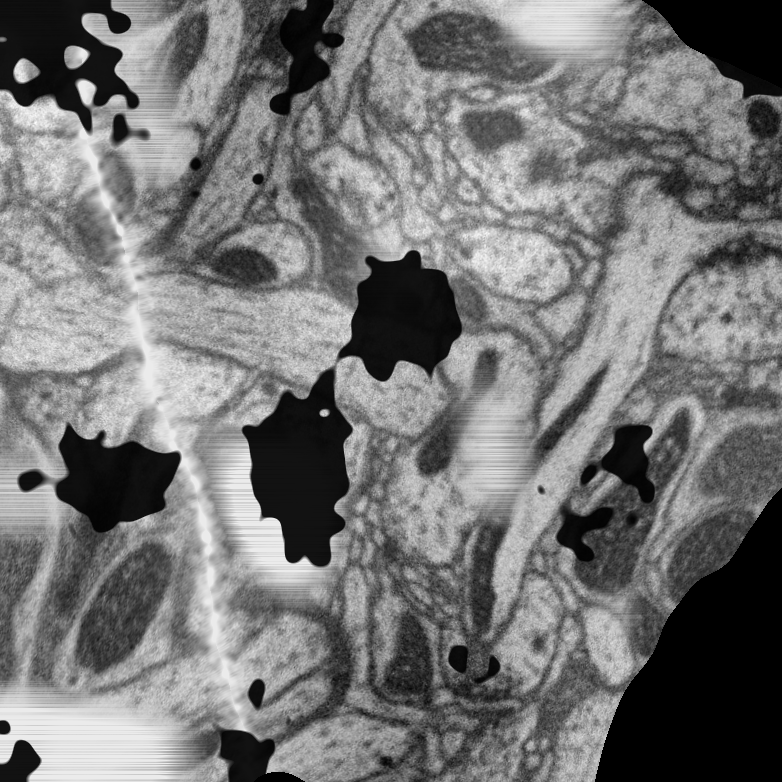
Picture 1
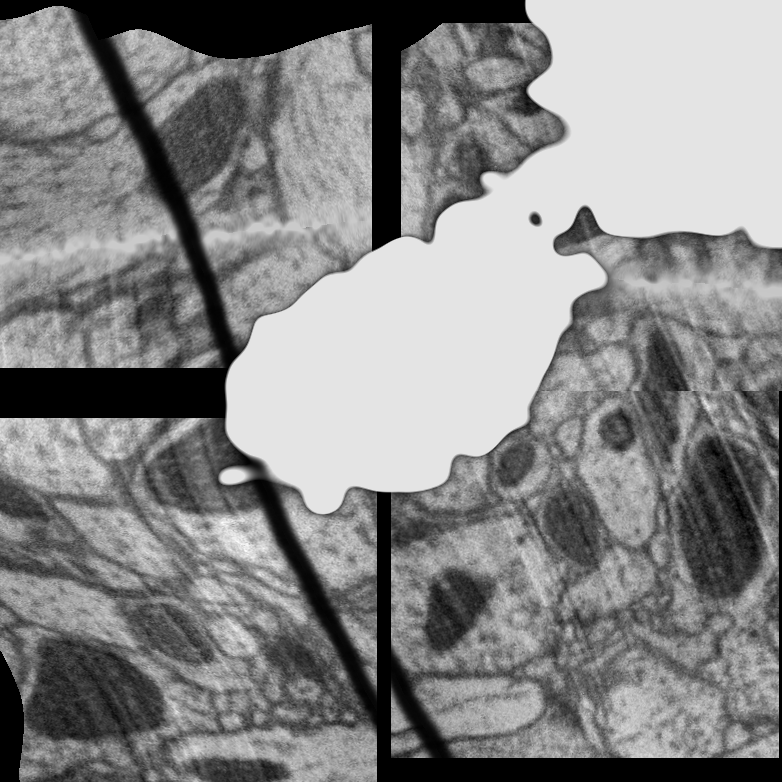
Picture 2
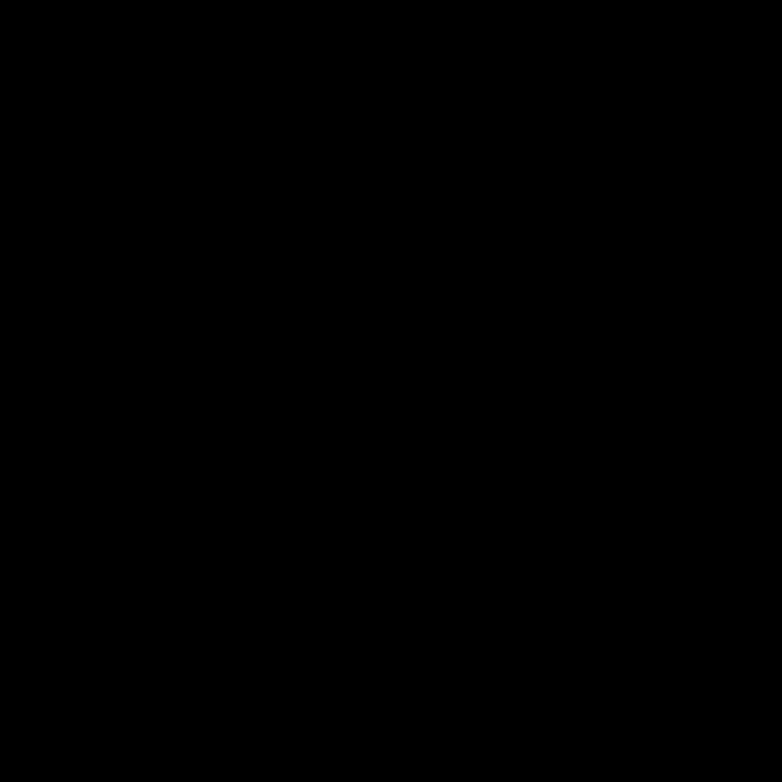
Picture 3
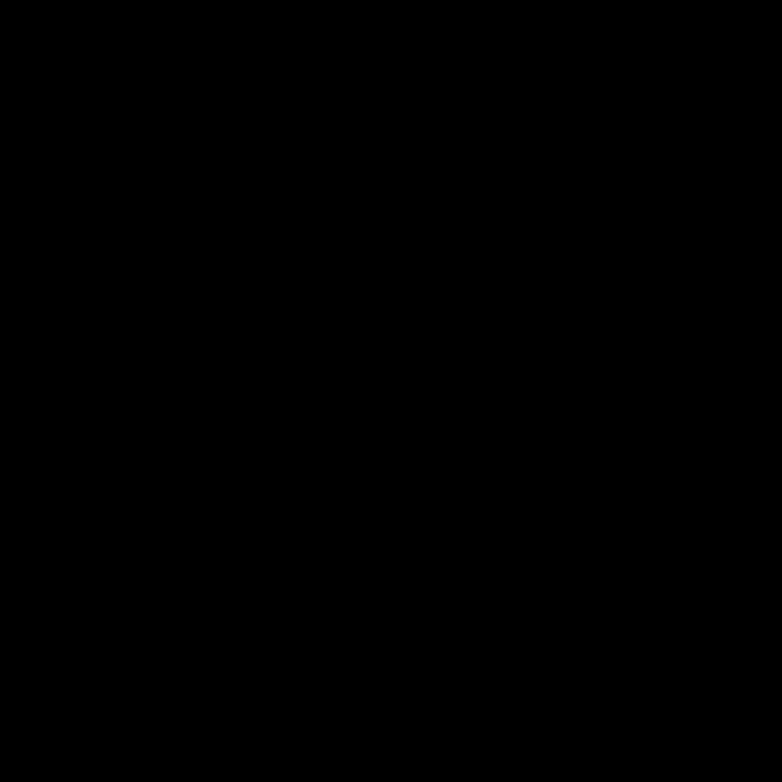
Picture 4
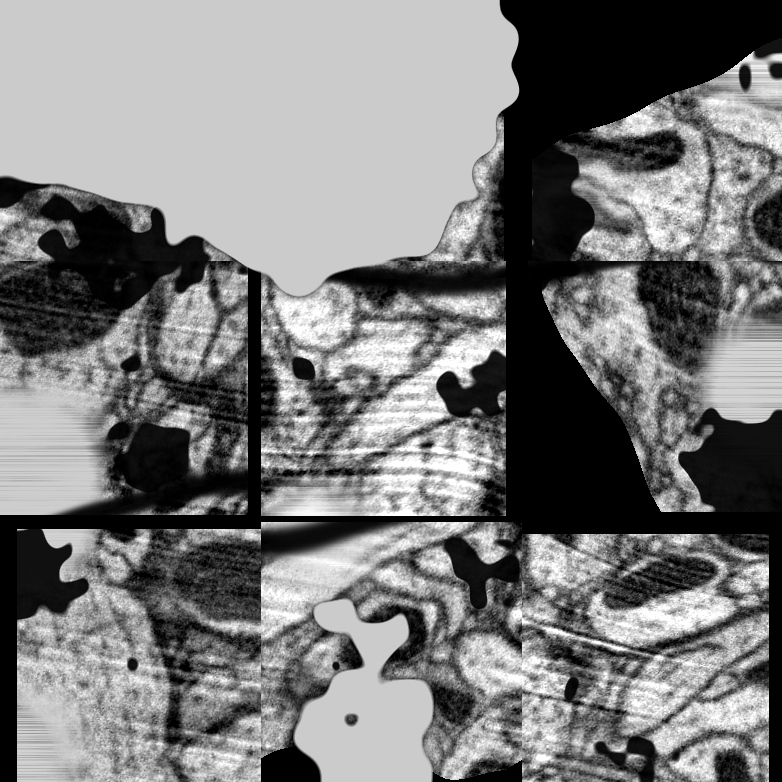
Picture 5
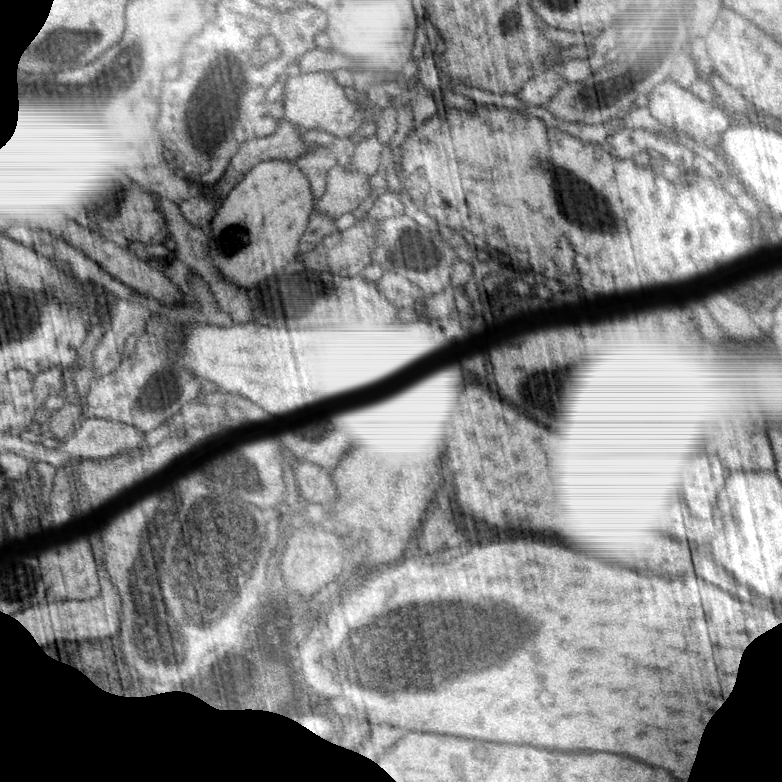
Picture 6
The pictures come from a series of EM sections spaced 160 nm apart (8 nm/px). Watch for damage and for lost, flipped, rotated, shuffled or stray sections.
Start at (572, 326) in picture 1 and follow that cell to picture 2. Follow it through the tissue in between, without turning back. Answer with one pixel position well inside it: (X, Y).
(620, 579)

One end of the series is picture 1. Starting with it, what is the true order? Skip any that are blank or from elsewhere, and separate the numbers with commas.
1, 5, 2, 6

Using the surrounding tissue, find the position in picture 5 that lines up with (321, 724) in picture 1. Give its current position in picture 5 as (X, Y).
(243, 395)

